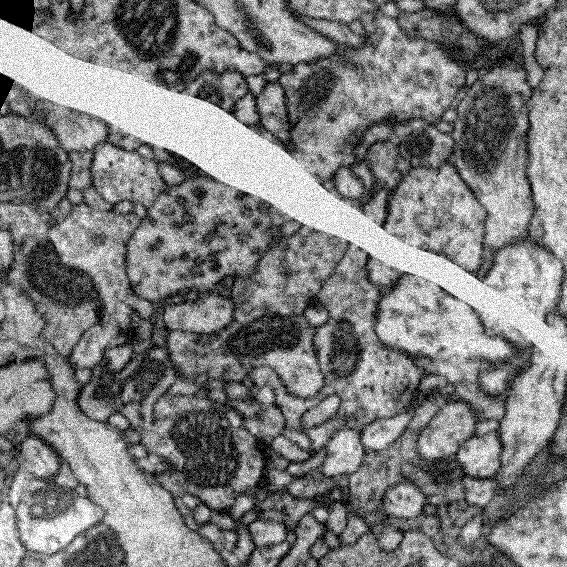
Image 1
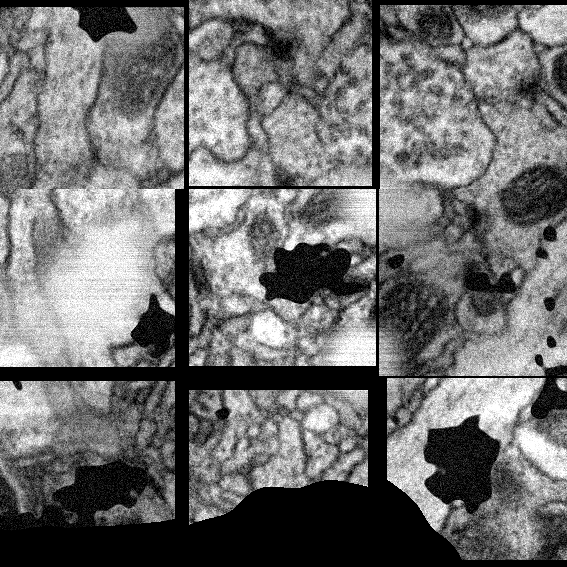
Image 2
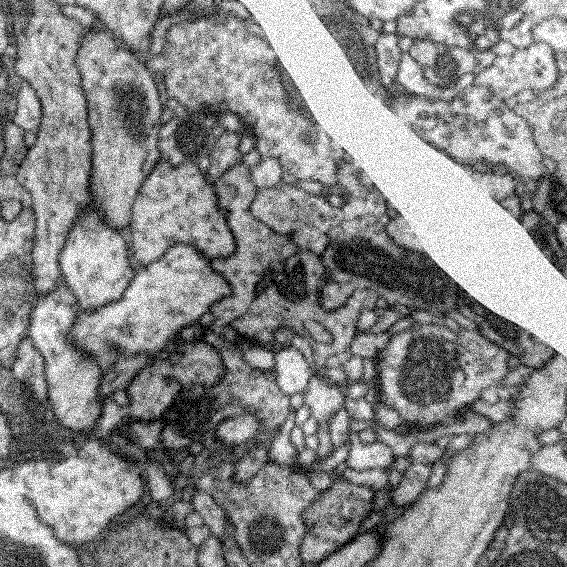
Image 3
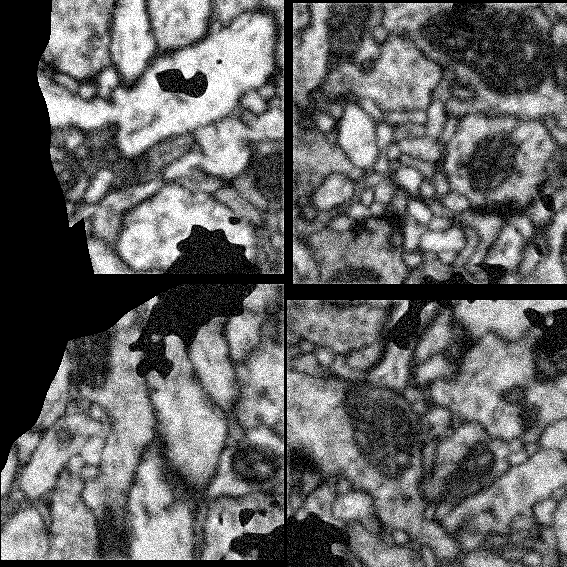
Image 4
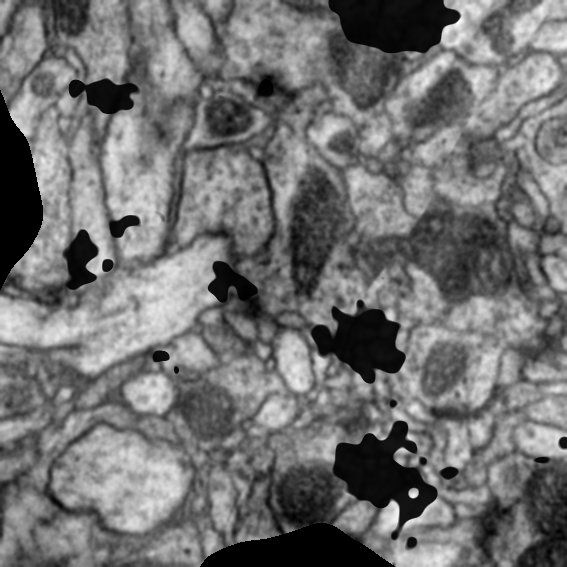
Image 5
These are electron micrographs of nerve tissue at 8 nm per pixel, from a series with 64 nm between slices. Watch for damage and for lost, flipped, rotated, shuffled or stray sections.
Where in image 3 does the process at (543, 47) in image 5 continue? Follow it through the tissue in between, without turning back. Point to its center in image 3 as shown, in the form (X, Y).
(563, 35)

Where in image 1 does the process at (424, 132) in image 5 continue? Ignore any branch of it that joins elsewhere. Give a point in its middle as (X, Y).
(211, 95)

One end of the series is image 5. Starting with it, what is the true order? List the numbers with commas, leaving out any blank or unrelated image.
5, 4, 3, 1, 2

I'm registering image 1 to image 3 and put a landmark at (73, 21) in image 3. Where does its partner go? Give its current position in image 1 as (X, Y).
(541, 30)

